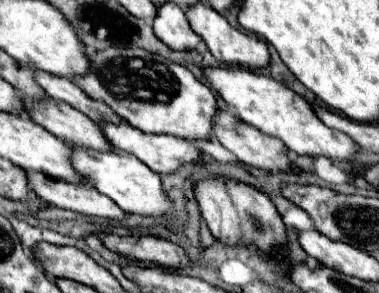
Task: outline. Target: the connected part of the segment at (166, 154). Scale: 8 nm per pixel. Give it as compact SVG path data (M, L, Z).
M106 122L106 124L102 126L102 134L104 134L104 138L106 138L116 150L124 150L124 152L134 154L140 162L144 162L150 170L154 170L154 172L158 172L158 174L170 174L170 172L176 172L182 164L202 160L198 148L194 148L194 144L192 144L190 140L180 140L180 138L174 138L174 136L146 134L146 132L140 132L138 128L132 128L132 126L126 124L126 122L118 122L118 124Z

